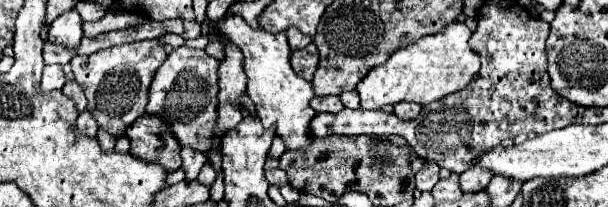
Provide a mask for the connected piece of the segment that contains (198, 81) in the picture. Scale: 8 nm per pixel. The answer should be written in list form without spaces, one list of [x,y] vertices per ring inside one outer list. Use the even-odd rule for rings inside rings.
[[[176,47],[152,79],[146,113],[166,117],[182,147],[188,145],[196,151],[208,151],[212,145],[212,131],[218,119],[218,65],[202,49]]]

